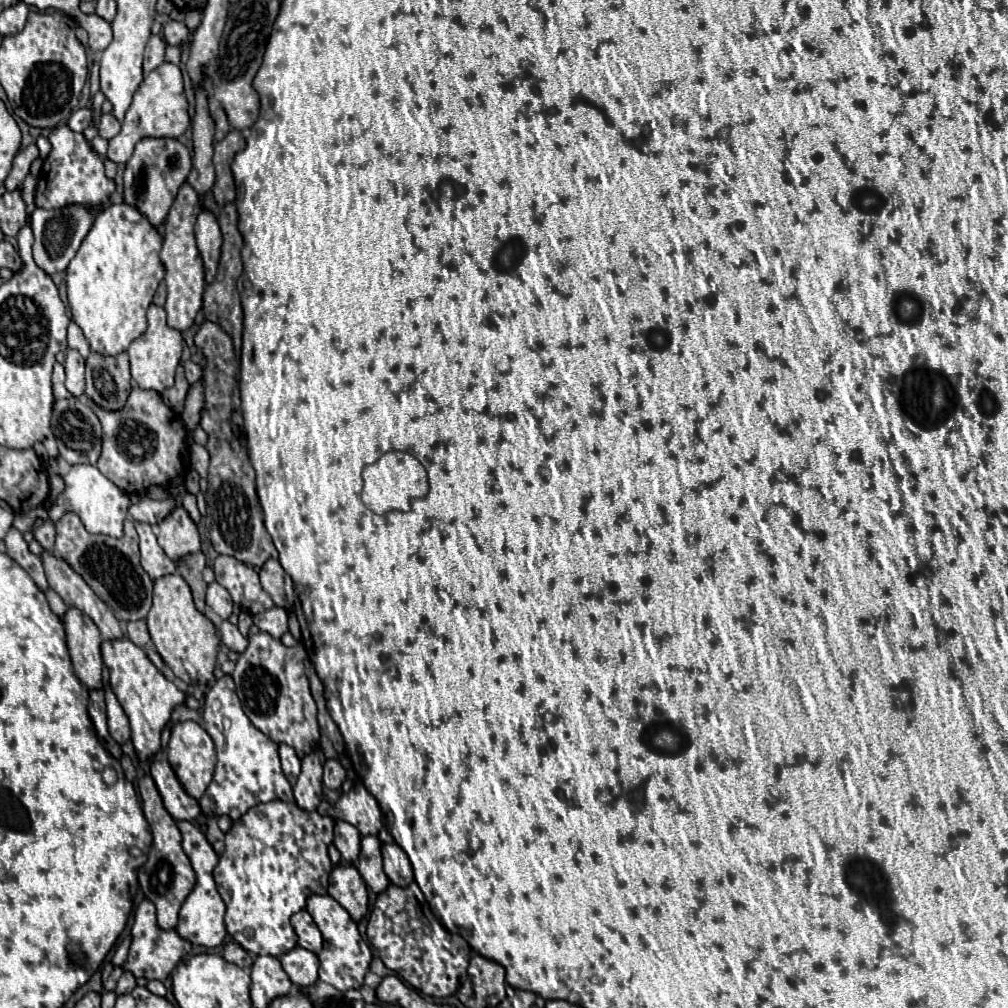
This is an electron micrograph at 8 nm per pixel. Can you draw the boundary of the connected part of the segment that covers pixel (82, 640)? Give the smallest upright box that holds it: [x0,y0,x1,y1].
[62,608,102,690]

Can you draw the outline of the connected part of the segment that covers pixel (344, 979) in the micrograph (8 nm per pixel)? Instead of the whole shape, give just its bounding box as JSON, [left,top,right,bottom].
[306,896,372,992]

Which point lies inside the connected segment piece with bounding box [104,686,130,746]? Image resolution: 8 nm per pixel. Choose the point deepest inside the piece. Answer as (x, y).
(118, 725)

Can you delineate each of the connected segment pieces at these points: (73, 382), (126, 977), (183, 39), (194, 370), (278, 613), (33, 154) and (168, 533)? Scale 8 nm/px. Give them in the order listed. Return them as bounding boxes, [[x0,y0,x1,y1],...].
[[66,350,84,398],[116,972,136,996],[164,20,190,46],[184,360,202,386],[252,608,288,638],[14,144,38,170],[158,508,200,564]]

